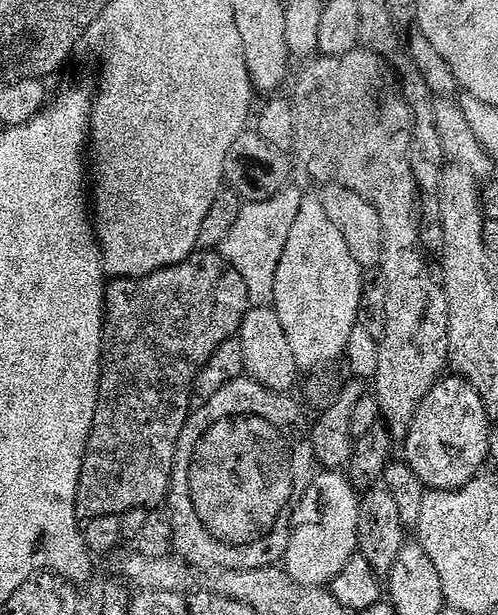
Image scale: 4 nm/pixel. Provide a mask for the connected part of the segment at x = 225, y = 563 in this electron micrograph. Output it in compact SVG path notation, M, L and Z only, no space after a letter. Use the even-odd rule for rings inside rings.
M189 416L188 422L184 425L182 435L178 439L178 447L176 448L176 465L172 469L172 487L176 493L176 497L168 497L166 509L171 513L173 521L173 543L175 552L191 565L199 567L201 570L212 569L211 571L223 571L226 569L263 569L266 561L264 561L264 551L266 545L262 542L252 542L250 549L222 549L217 548L212 537L208 537L208 533L204 533L204 529L200 529L200 522L196 520L196 513L192 513L192 505L188 505L188 473L184 473L184 469L188 469L188 461L184 461L184 453L192 453L192 445L196 445L196 420ZM180 493L184 493L184 497L180 497ZM176 501L184 501L184 505L180 505L180 509L188 509L188 513L172 513L176 510ZM184 537L188 537L188 545L184 545Z

